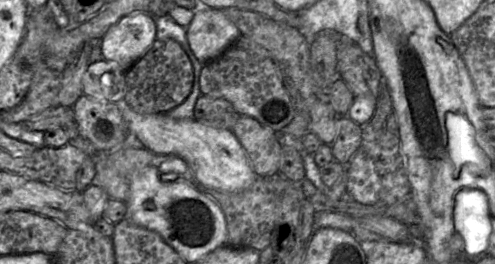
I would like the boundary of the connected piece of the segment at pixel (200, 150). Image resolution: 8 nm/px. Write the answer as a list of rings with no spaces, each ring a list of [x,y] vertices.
[[[123,100],[115,104],[120,107],[128,132],[134,134],[144,148],[156,154],[180,157],[202,187],[236,192],[247,189],[256,180],[257,174],[247,153],[231,130],[214,128],[194,118],[175,119],[167,114],[141,114]]]

